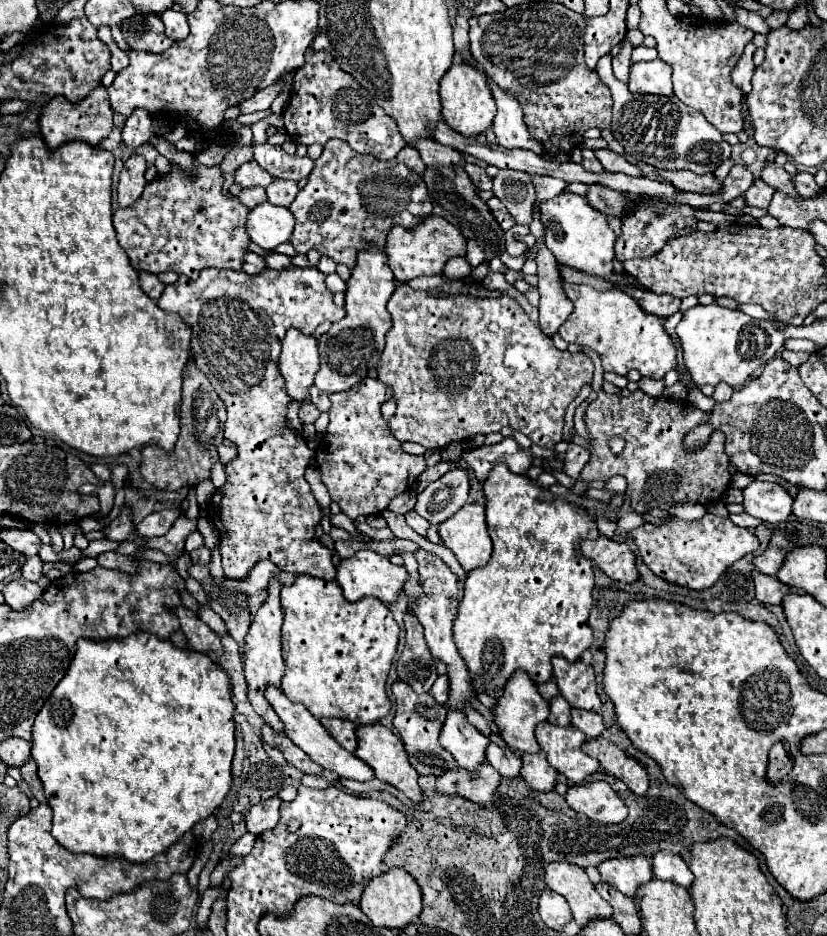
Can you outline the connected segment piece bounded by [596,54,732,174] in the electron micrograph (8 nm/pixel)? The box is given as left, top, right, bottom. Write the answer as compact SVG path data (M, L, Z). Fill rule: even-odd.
M606 54L602 56L602 60L598 60L596 64L596 74L602 78L602 82L610 88L612 92L612 100L614 100L614 118L612 118L612 134L614 138L624 146L624 152L630 160L634 162L646 162L654 168L662 168L662 170L690 170L694 174L714 174L714 170L730 158L732 154L732 146L728 142L724 142L722 134L710 126L704 116L698 110L686 108L678 98L674 96L654 96L654 94L646 94L646 96L630 96L626 84L614 80L612 74L612 66L610 66L612 56Z

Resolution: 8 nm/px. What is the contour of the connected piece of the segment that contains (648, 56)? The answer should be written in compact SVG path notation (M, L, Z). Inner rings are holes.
M638 46L634 52L632 52L632 62L638 62L638 60L654 60L658 56L656 48L646 48L646 46Z

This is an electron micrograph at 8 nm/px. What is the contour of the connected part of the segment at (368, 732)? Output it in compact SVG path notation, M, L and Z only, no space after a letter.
M370 724L370 726L358 726L358 748L356 748L356 756L360 760L364 760L372 770L374 770L374 776L386 784L392 784L394 788L402 790L412 802L420 802L424 796L422 796L422 790L418 786L418 772L410 766L408 762L408 756L406 756L406 750L400 742L400 738L388 730L386 726L382 724Z

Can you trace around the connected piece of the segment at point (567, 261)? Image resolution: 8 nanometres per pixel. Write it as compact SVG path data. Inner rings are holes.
M562 192L554 196L552 200L542 200L540 222L546 230L546 246L556 256L558 264L578 268L580 272L588 272L588 274L602 276L602 278L614 274L612 258L614 258L616 234L608 226L608 218L602 212L594 210L584 196Z

